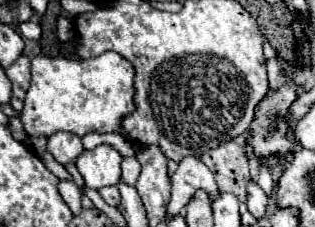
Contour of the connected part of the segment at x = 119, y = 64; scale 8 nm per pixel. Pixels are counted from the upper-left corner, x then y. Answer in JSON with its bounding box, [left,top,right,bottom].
[21,52,135,138]

